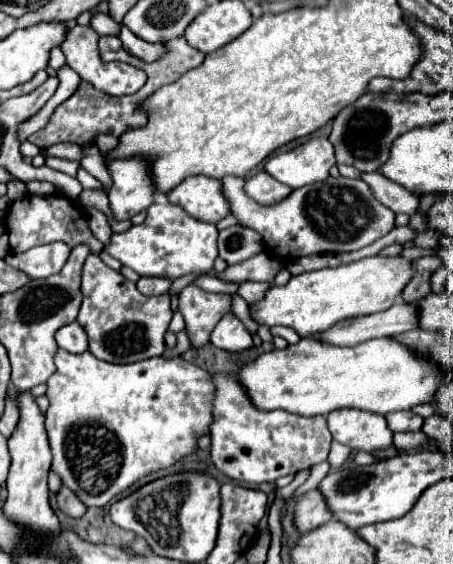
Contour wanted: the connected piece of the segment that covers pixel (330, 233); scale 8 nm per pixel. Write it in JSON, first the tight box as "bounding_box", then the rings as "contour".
{"bounding_box":[222,176,394,258],"contour":[[[226,176],[222,178],[224,194],[230,200],[232,214],[242,226],[254,228],[262,234],[266,250],[280,258],[300,258],[310,254],[328,254],[328,252],[352,252],[360,250],[378,238],[386,236],[394,228],[394,212],[384,208],[374,196],[364,180],[348,178],[328,178],[324,182],[308,184],[304,188],[292,190],[288,198],[272,206],[260,206],[244,194],[244,178]]]}

